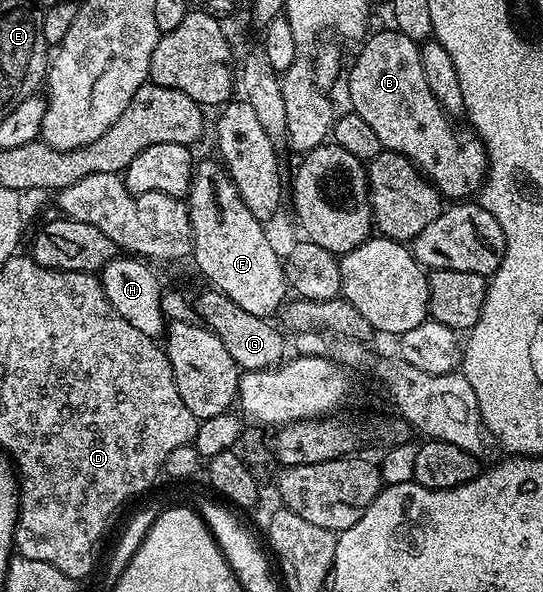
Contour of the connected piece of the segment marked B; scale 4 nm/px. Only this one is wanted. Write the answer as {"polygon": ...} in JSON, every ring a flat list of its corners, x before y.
{"polygon":[[398,30,391,31,373,31,363,41,365,44,361,46,352,69,347,69,351,111,365,120,374,134,378,134,381,149,410,158,445,201,467,201,484,186,484,177,488,174,488,151,475,132,467,127,455,128,453,117,444,111,438,98,434,98,430,82,426,82,426,74,422,74,420,44]]}

